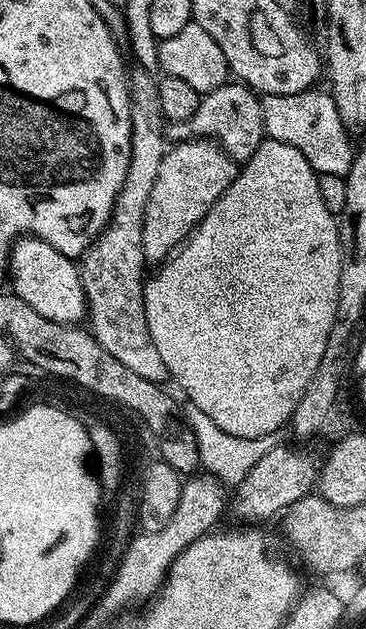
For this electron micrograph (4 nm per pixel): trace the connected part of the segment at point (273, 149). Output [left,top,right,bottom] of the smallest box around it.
[144,139,342,438]

